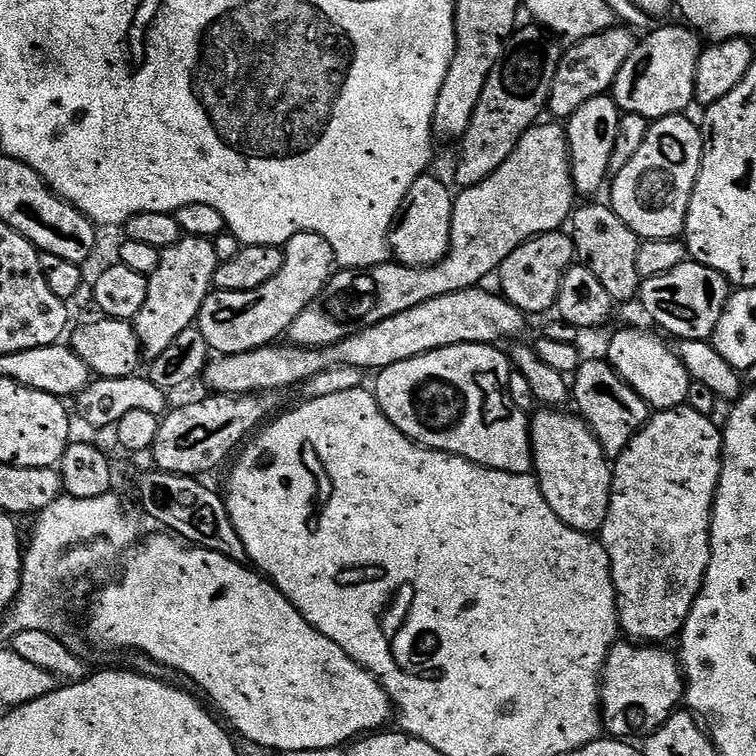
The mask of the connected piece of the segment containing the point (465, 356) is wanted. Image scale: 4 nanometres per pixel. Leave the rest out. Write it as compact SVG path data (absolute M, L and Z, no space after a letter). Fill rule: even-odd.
M459 344L406 358L406 362L394 362L394 366L379 369L377 376L380 377L374 387L378 406L388 421L416 444L461 456L483 468L527 476L534 468L530 416L512 401L510 381L514 368L500 350L491 344Z

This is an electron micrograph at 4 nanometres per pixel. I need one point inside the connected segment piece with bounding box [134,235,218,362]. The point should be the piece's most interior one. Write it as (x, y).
(175, 293)

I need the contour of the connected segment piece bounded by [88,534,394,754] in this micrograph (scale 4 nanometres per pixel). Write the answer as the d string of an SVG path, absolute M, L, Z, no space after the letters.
M145 535L127 553L123 561L124 573L113 584L106 585L93 598L92 605L88 608L88 634L100 647L133 648L134 651L141 652L142 655L149 656L150 659L157 660L158 663L165 664L176 672L181 672L186 679L193 680L220 707L219 715L229 725L232 723L250 743L257 744L260 748L269 748L272 752L294 754L298 750L340 748L347 740L352 742L365 734L381 731L387 725L384 723L390 718L393 719L394 705L375 674L367 672L361 664L350 658L350 654L346 654L346 650L342 650L342 646L330 642L326 634L310 626L310 622L306 622L304 615L276 589L276 585L271 580L265 578L259 571L253 570L247 563L232 561L228 556L223 556L214 550L189 546L175 535L163 535Z

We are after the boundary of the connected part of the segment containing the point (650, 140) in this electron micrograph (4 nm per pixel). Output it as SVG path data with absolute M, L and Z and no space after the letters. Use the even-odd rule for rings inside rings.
M681 114L655 121L649 127L646 142L642 142L638 154L634 154L634 158L630 158L630 162L615 173L611 181L611 208L641 240L674 240L684 231L690 198L700 173L700 159L704 156L705 141L701 129L696 129L688 118Z

